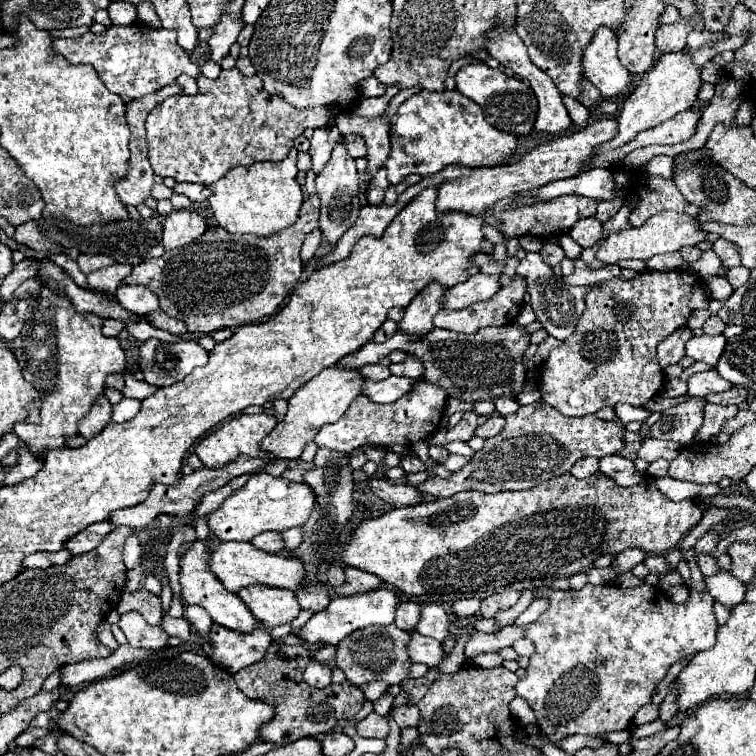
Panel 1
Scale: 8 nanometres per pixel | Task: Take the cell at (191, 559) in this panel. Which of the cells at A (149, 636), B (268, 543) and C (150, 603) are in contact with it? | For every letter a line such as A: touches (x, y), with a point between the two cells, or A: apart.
A: apart
B: apart
C: apart

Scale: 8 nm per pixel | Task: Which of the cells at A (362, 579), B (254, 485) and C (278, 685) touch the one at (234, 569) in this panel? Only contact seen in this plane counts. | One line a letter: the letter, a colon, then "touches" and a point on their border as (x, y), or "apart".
A: apart
B: touches (236, 540)
C: apart

